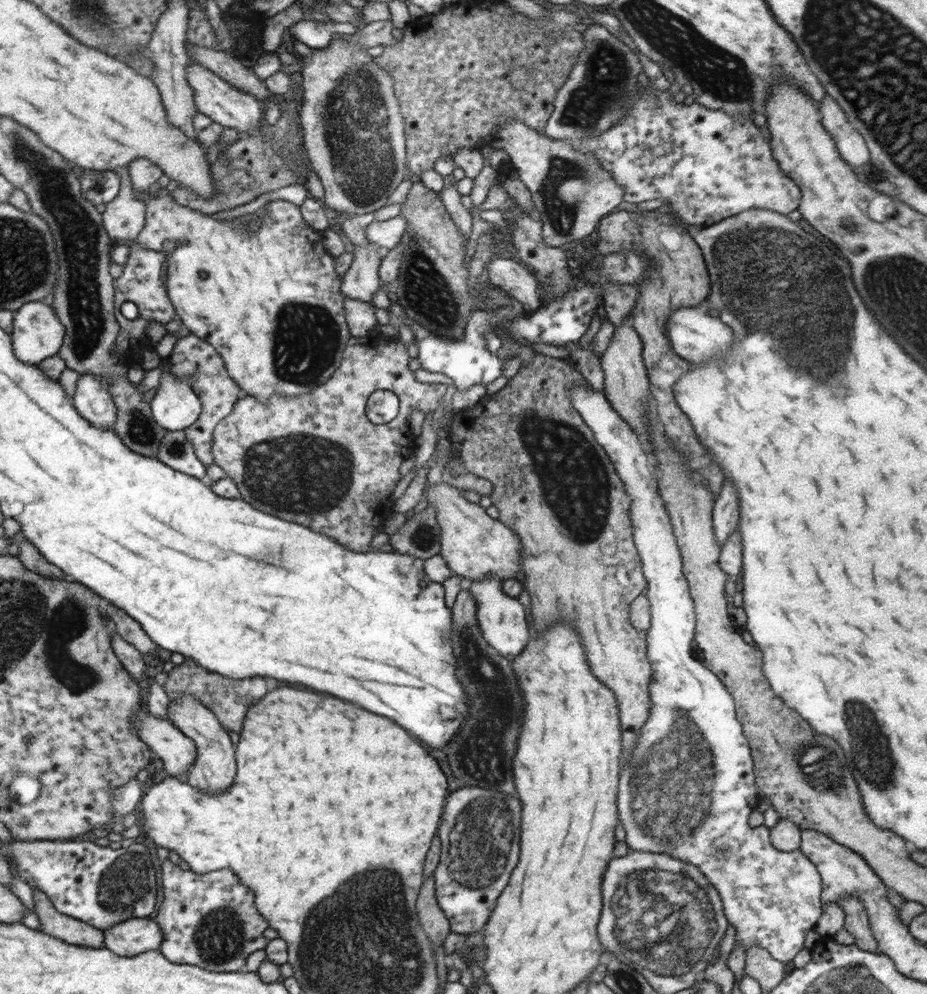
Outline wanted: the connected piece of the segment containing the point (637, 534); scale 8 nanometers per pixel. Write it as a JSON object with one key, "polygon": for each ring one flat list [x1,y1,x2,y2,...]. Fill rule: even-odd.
{"polygon":[[590,384,586,385,572,385,569,388,569,399,573,408,576,408,578,414,582,417,582,420,591,428,597,443,605,450,605,453,609,456,611,463,615,466,617,474,623,482,625,491,631,498,631,525,633,526,633,539,641,560,642,572,644,573,645,579,647,580,648,592,646,596,650,601,651,607,651,625,646,631,646,642,647,642,647,656,650,661,651,667,653,668,653,679,649,682,649,695,650,695,650,716,646,720,645,726,642,726,642,732,640,732,640,738,636,742,636,748,632,748,632,756,630,759,621,759,621,772,619,780,619,788,617,792,617,815,619,816,619,822,626,831,625,842,629,849,632,851,647,851,652,853,658,853,658,855,670,855,677,860,682,860,699,868,704,876,709,880,713,887,718,891,721,901,723,902,723,913,727,918,731,928,735,929,735,944,741,944,742,948,745,948,746,952,751,946,759,946,765,948,771,955,772,958,779,960,783,963,792,961,794,956,800,952,803,948,804,938,806,938,806,932,812,930,820,916,823,913,823,902,821,901,821,876,817,871,817,868,808,861,806,855,802,854,800,850,794,850,792,852,781,852,774,848,769,839,769,828,765,825,758,827,750,827,748,825,748,818,750,813,757,809,759,801,761,799,759,789,755,784,755,775,753,769,752,753,750,753,750,746,746,737,744,737,742,731,742,724,736,719,735,716,735,704,730,692,724,686,724,683,708,668,706,668,700,661,694,656,695,645,695,608,688,590,688,583,684,578,682,572,682,561,681,552,674,536,673,524,671,518,666,512,664,499,659,493,659,486,657,485,657,479,654,475,653,461,651,454,647,453,647,450,642,446,635,429,633,429,615,410,605,395,605,391,597,391,593,389]]}

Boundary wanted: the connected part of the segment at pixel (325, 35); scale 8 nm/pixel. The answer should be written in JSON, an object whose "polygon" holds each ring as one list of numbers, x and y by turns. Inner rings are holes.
{"polygon":[[302,20,289,26,290,34,295,41,300,41,312,48,326,48,334,34,354,35,359,31,351,22,317,22,317,20]]}

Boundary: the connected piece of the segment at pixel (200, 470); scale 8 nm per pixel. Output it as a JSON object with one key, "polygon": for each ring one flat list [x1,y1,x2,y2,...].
{"polygon":[[165,430,157,459,170,468,204,480,207,467,196,456,192,443,186,438,185,430]]}

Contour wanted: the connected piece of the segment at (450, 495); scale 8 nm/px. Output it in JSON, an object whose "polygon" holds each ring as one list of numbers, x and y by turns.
{"polygon":[[444,481,430,485,423,492,423,505,436,509,436,521,441,530,439,554,454,575,460,575,467,582,481,579,484,575,496,575,504,581,523,572,519,559,522,548,519,536,502,521,490,518,481,505,468,501,462,489]]}

